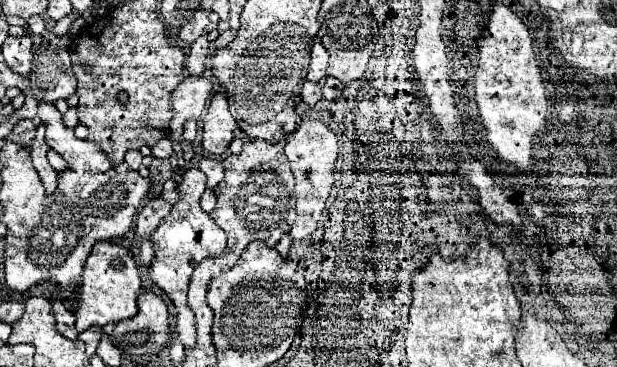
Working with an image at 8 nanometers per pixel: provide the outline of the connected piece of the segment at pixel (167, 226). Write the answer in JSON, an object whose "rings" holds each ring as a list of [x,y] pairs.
{"rings":[[[197,167],[187,169],[183,175],[183,183],[177,187],[181,193],[181,199],[173,205],[171,213],[159,223],[157,231],[151,235],[151,243],[155,249],[155,257],[149,265],[151,281],[173,301],[177,309],[177,333],[185,347],[193,345],[193,313],[187,305],[187,289],[189,289],[189,277],[195,269],[195,265],[213,255],[221,255],[225,251],[225,231],[215,225],[215,221],[199,207],[199,199],[205,191],[205,173]]]}

